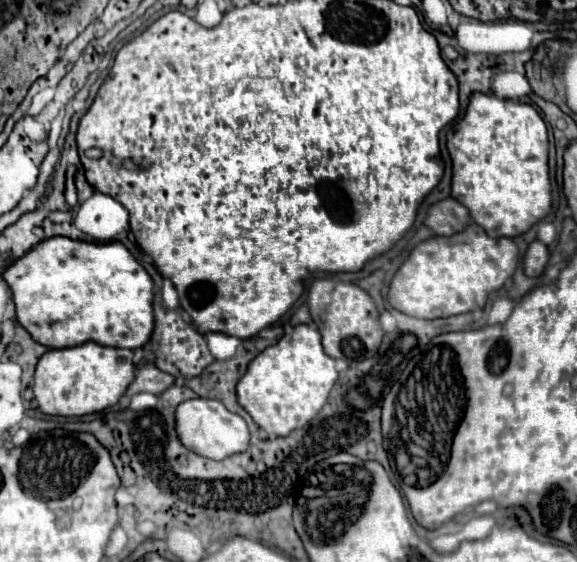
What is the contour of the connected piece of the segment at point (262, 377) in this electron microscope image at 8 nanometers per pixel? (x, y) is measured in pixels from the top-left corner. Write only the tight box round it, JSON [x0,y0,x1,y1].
[238,324,336,436]

